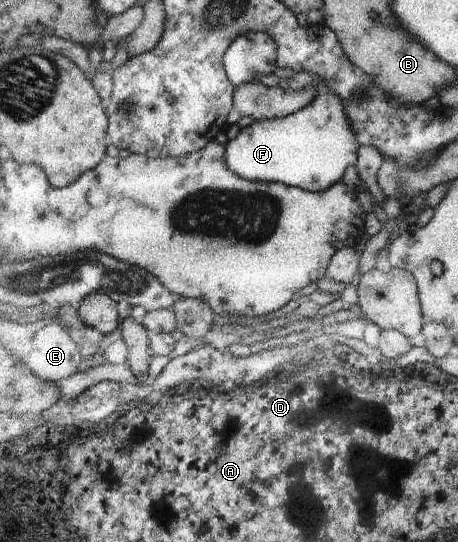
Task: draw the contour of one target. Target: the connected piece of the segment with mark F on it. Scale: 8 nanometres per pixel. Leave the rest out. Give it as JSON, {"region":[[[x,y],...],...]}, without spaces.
{"region":[[[300,71],[294,72],[288,81],[294,91],[316,87],[316,99],[286,118],[254,121],[240,129],[240,133],[226,145],[226,165],[236,175],[250,181],[280,182],[322,193],[341,181],[346,167],[355,165],[359,143],[346,123],[340,99],[328,91],[320,77]]]}

